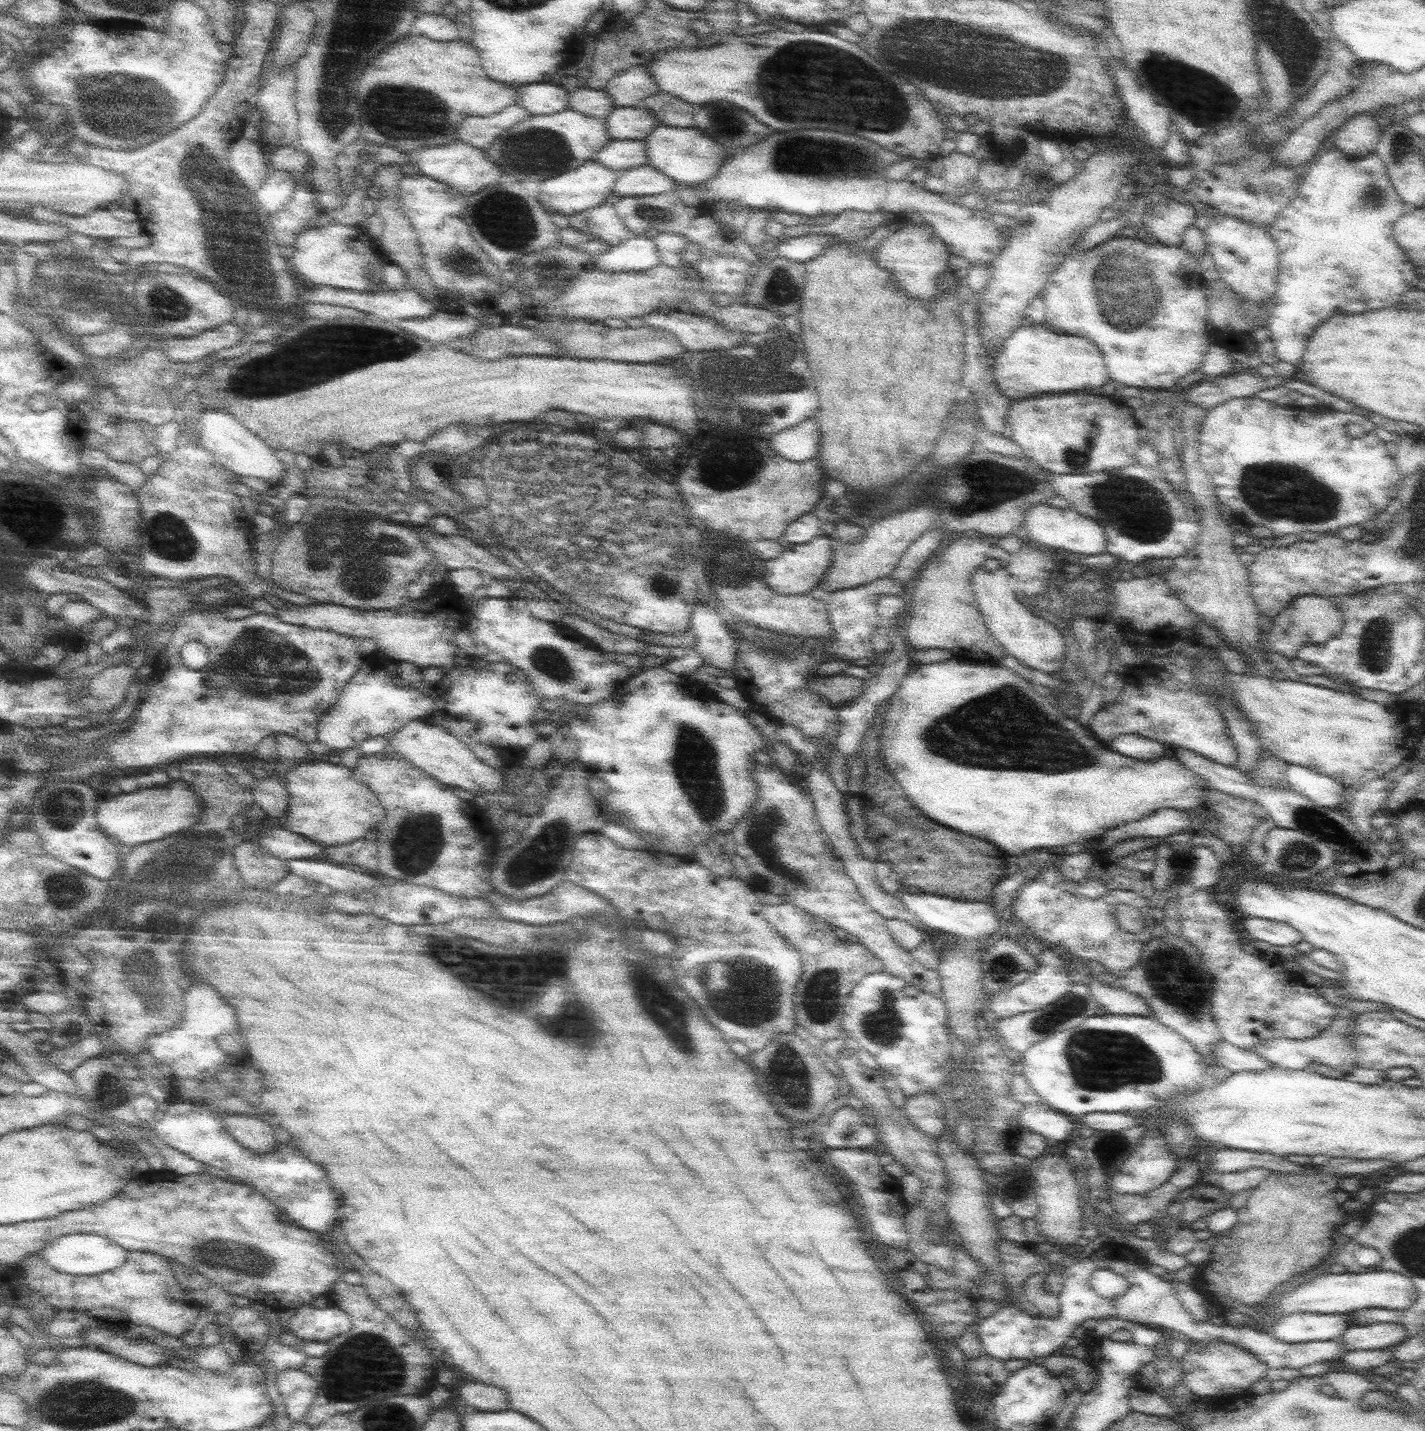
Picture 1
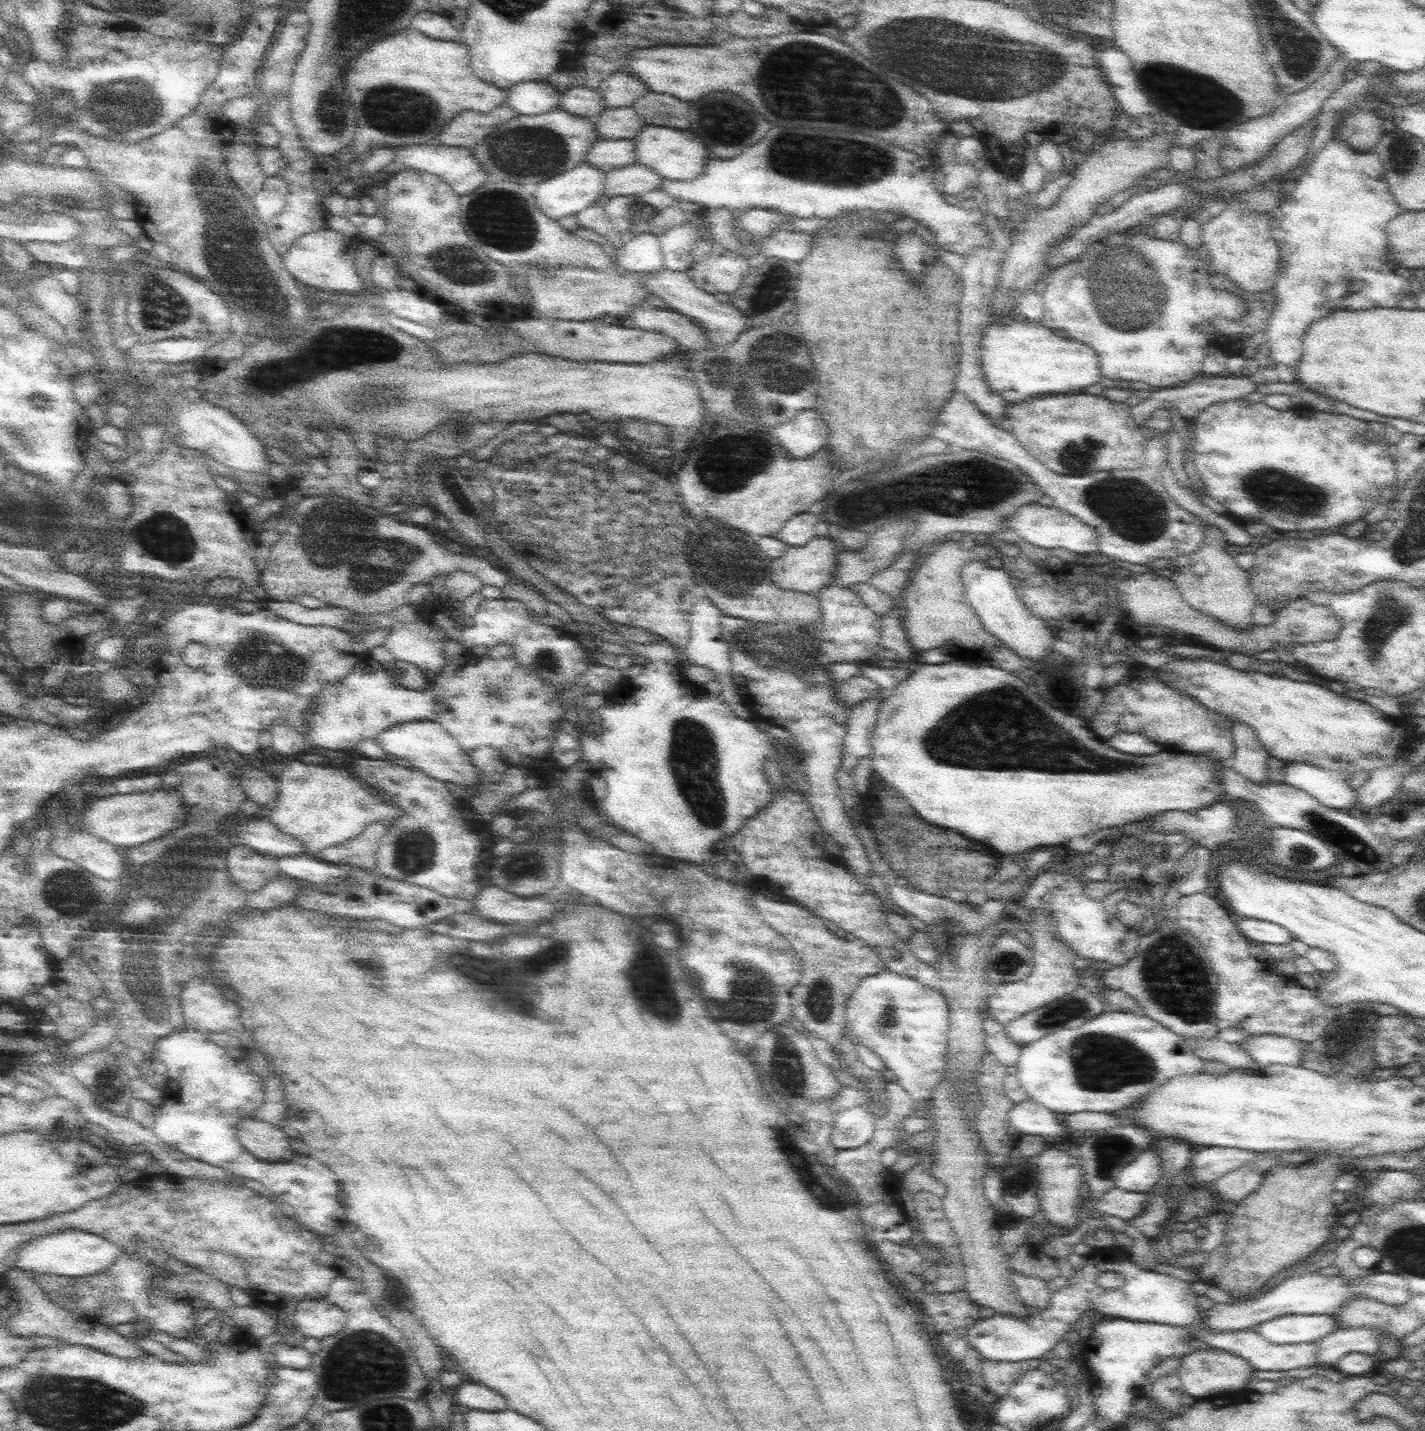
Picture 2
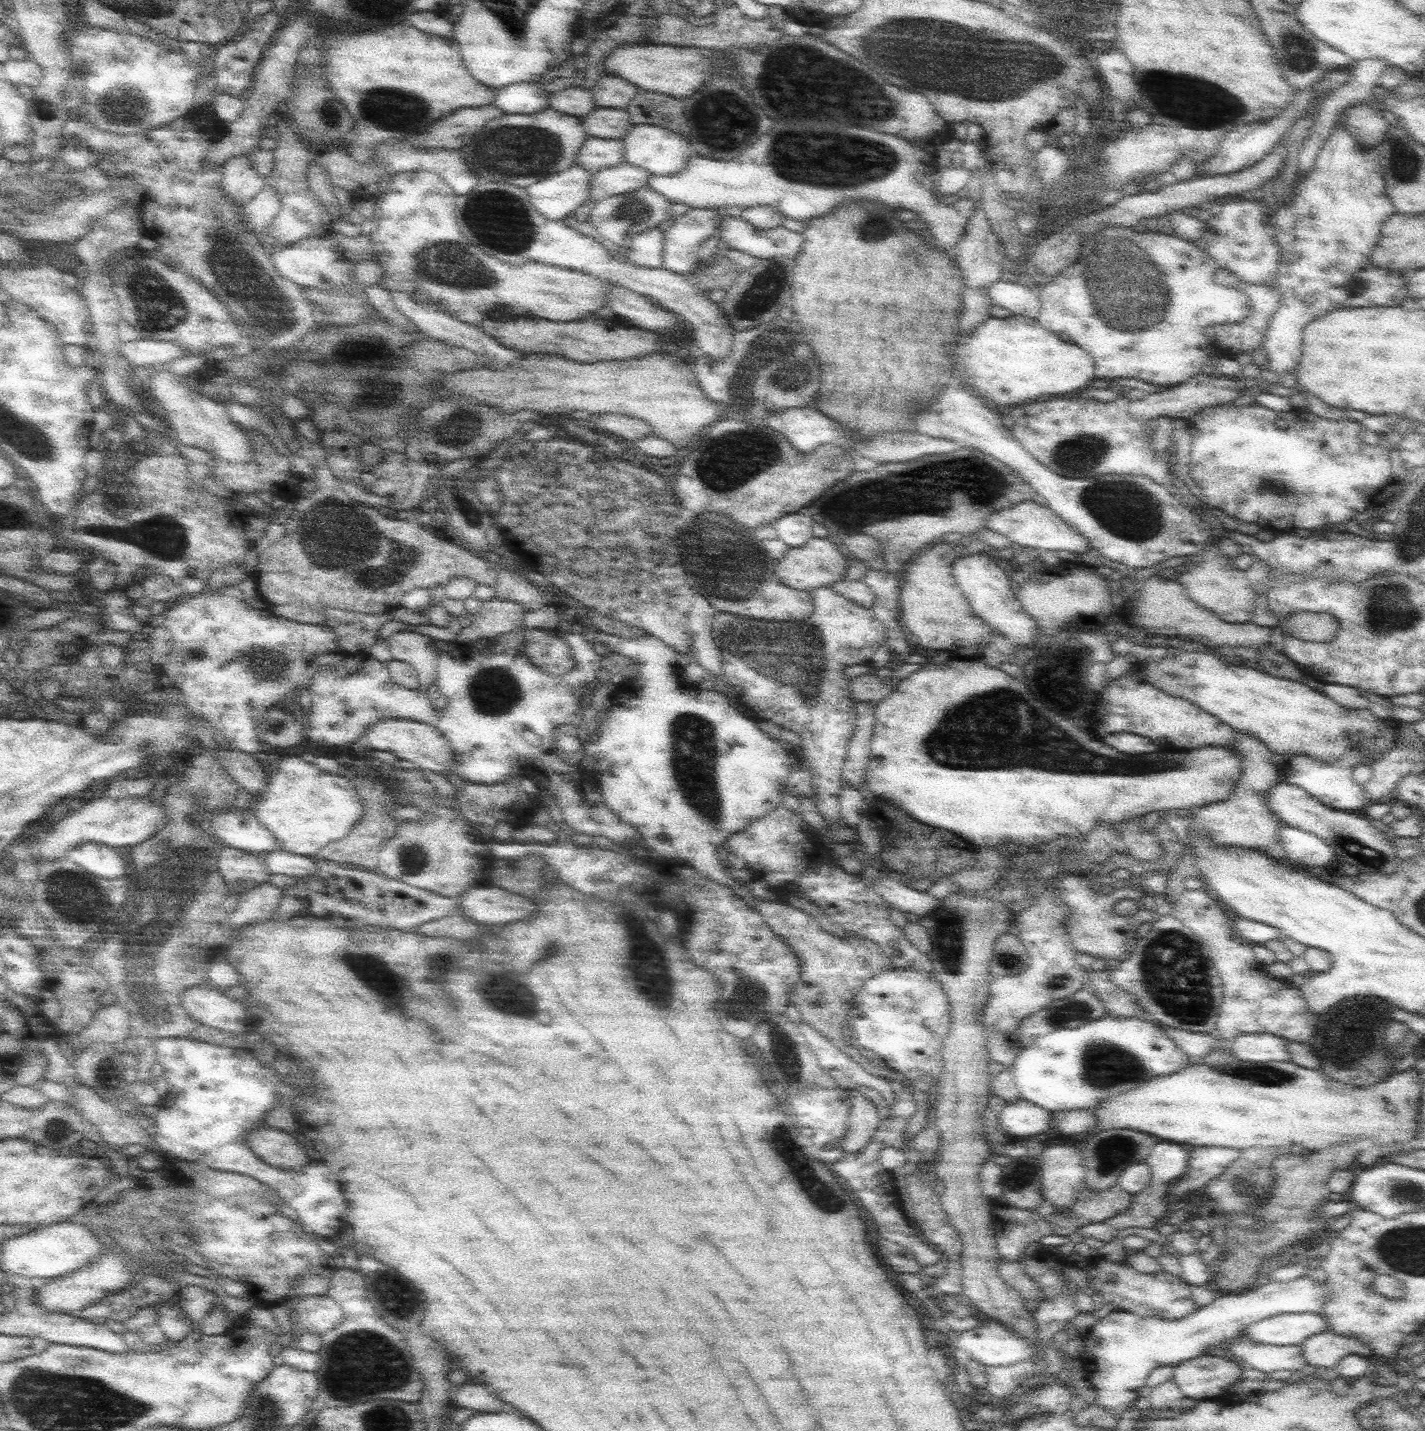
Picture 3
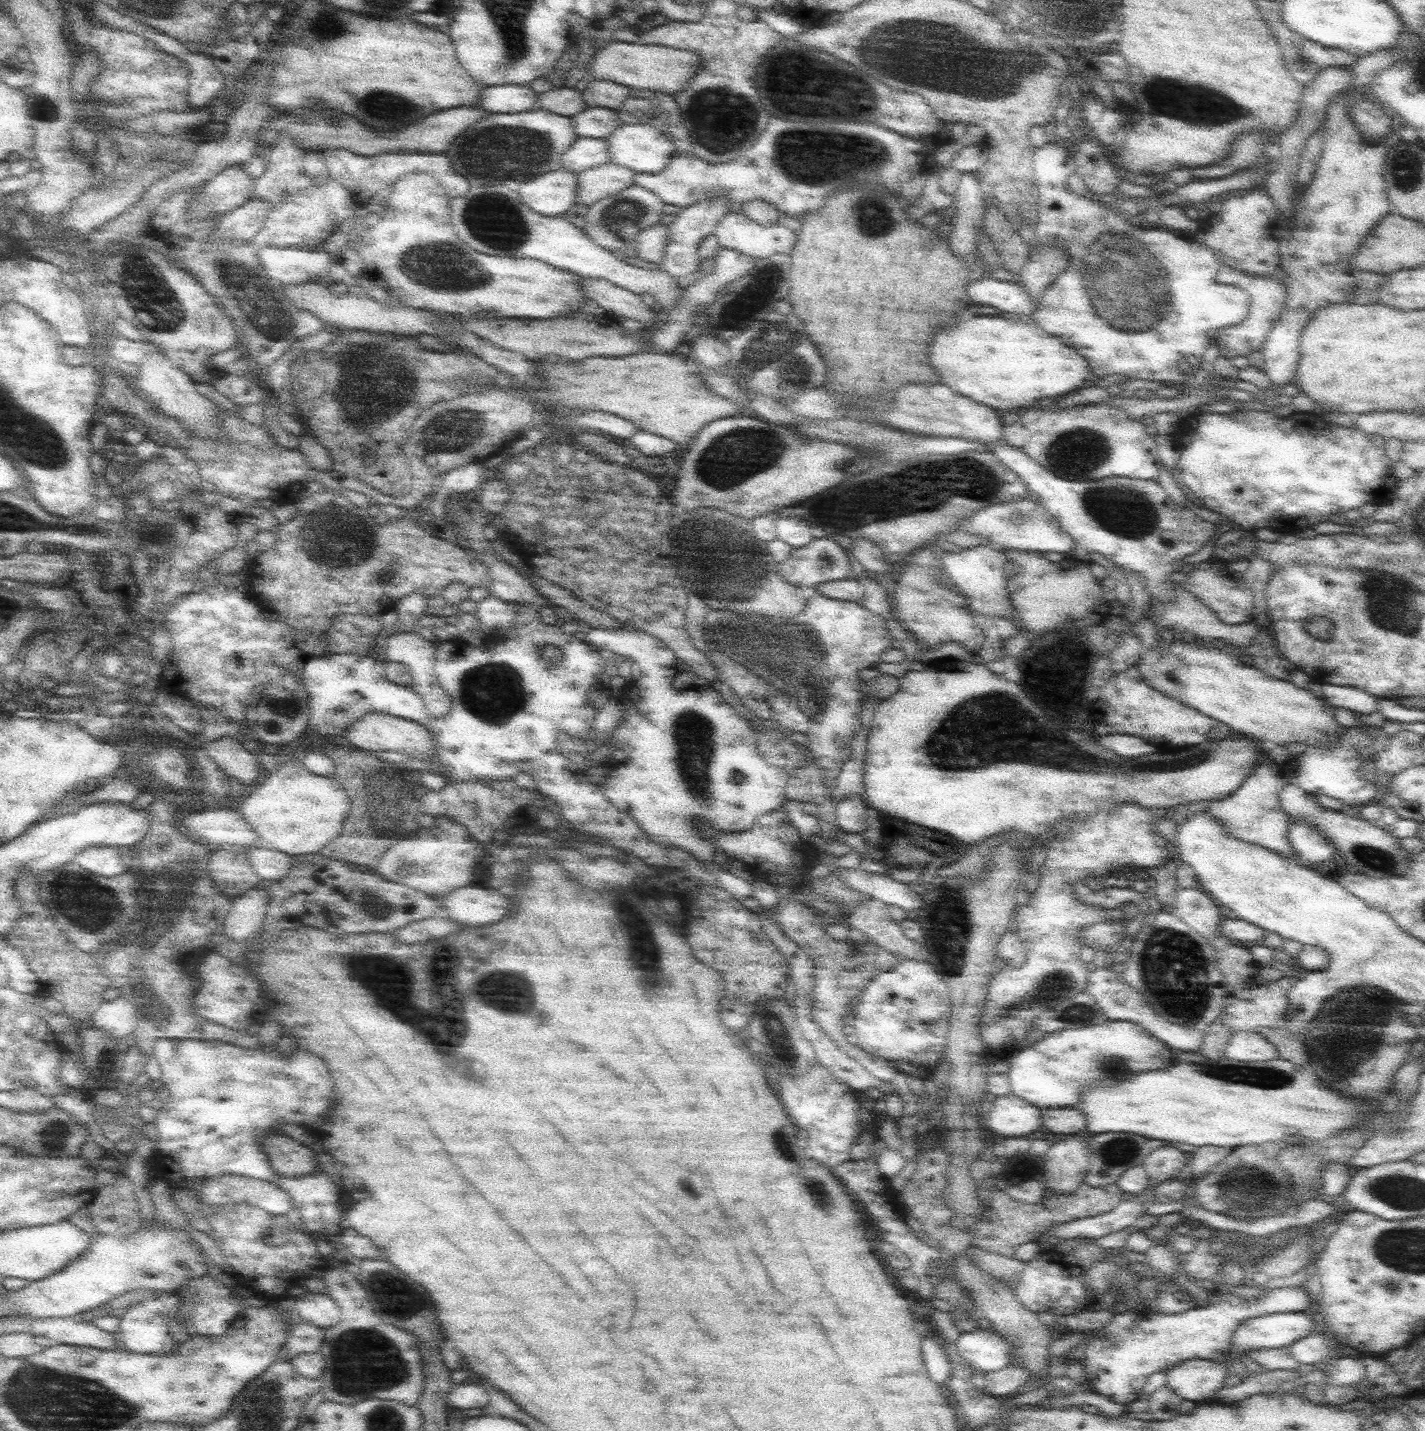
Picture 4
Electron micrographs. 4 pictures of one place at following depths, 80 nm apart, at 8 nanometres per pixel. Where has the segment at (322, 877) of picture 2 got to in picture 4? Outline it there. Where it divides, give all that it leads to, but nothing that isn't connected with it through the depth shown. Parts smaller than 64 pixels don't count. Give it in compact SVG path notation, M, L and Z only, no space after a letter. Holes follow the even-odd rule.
M272 845L251 846L245 852L250 859L253 869L264 880L280 880L295 866L295 856L283 853Z

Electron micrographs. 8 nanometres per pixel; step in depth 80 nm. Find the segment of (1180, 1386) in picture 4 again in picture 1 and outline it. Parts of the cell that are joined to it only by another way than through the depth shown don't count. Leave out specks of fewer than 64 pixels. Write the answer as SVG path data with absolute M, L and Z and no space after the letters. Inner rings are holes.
M1193 1341L1189 1345L1187 1353L1181 1359L1183 1366L1183 1382L1187 1388L1198 1397L1200 1396L1242 1396L1252 1385L1260 1382L1268 1374L1269 1366L1253 1352L1243 1346L1226 1341L1214 1341L1214 1358L1210 1360L1206 1354L1198 1352L1198 1345L1204 1341ZM1196 1345L1196 1348L1194 1348Z

